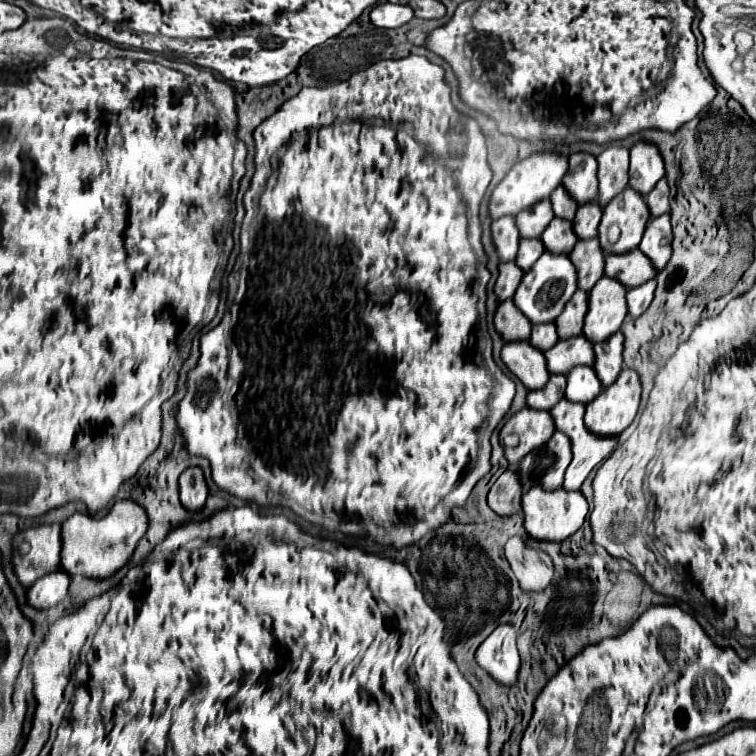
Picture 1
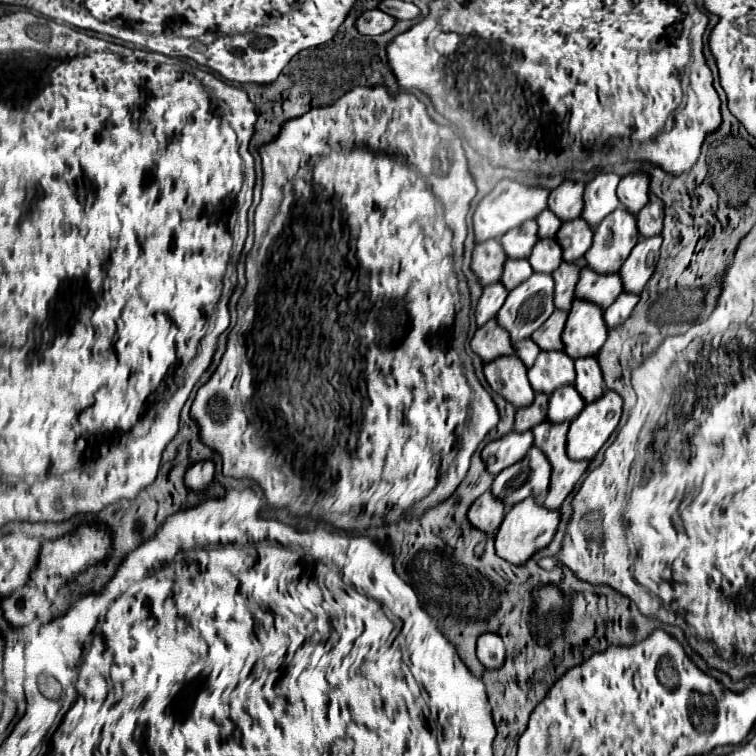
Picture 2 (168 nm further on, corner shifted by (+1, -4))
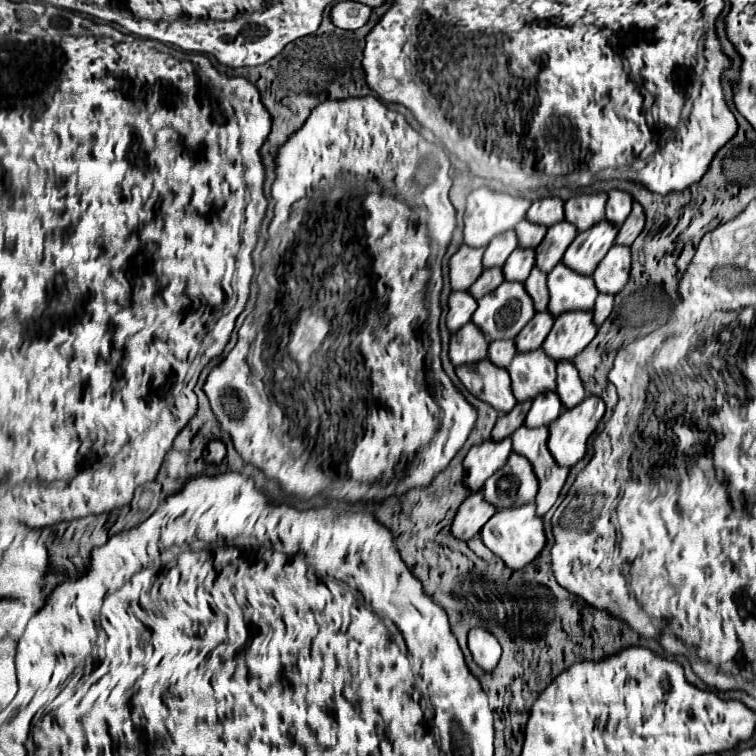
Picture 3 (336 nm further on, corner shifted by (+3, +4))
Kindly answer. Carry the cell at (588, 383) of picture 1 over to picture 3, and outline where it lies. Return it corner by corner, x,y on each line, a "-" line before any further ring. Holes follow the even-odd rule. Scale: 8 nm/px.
545,392
533,398
527,418
525,418
525,426
527,428
549,426
559,414
561,414
561,400
557,398
555,392

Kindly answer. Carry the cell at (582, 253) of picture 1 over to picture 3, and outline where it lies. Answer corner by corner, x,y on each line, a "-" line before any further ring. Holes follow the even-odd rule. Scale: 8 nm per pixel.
533,268
533,272
525,280
525,290
529,292
529,296
533,296
533,306
537,308
537,312
545,312
547,310
549,294
547,294
545,280
547,280
547,274
543,274
537,268

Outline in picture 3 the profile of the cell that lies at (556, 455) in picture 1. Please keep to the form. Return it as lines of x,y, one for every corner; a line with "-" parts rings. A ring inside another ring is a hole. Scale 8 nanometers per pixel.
511,454
507,464
485,482
483,496
499,510
515,508
533,502
537,488
537,476
529,460
519,454

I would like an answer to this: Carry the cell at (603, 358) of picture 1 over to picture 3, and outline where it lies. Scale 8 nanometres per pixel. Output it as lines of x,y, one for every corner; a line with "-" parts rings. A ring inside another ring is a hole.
569,360
557,362
557,396
561,396
561,404
565,404
565,410
577,406
585,398
583,382
579,378
579,372

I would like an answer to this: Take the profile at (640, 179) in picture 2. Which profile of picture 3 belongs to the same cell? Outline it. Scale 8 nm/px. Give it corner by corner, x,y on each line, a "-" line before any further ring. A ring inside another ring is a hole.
611,190
607,198
605,220
609,220
613,226
621,226
629,216
629,212
631,212
631,196
621,190

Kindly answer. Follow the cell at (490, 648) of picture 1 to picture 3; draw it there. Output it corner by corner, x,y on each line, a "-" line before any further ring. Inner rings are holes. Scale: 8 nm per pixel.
473,628
469,632
469,650
477,666
485,672
491,672
501,658
501,646
497,638
483,628

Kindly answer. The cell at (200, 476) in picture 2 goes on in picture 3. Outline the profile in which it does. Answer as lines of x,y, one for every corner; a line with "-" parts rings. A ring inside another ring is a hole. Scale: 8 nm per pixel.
211,440
203,450
203,458
209,464
219,464
225,458
225,444
221,440

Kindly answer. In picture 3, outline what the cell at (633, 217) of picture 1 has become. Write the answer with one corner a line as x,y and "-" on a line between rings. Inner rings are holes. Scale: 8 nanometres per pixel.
603,220
593,228
577,234
573,244
569,244
569,248
565,250
565,256
561,262
567,268
575,270
577,274
591,276
597,264
607,254
607,250
613,246
615,236
617,236
617,228
607,220

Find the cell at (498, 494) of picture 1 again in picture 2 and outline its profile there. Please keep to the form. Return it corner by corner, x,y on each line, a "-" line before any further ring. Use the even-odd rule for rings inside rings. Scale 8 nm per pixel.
485,492
471,504
467,516
475,528
479,528
487,534
495,534
495,528
499,528
499,524
503,522
505,504
501,500
495,500
495,496
491,496
491,492

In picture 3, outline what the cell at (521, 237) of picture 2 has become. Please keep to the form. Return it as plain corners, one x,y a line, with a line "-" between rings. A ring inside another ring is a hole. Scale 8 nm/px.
509,230
497,238
493,238
489,242
489,246
485,248
483,252
483,264
485,268
495,268
495,266
501,266
507,256
517,248
517,238
515,238
515,232

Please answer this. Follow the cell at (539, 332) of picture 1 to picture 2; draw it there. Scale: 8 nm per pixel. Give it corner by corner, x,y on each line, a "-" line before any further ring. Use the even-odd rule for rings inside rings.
531,338
521,340
521,342
515,342
513,346
515,346
515,354
517,354
529,368
531,368
531,364
535,364
535,356
539,356
539,352
541,352
541,348
539,348

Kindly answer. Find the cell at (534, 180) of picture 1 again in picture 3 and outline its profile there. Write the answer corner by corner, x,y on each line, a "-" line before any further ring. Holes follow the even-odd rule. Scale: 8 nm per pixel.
489,188
473,190
467,196
465,214
463,214
463,242
471,248
485,248
491,242
491,238
495,238
507,230
513,230
517,226
517,222
521,222
525,218
525,212
529,206
531,206
529,200
513,198
503,192
493,192

